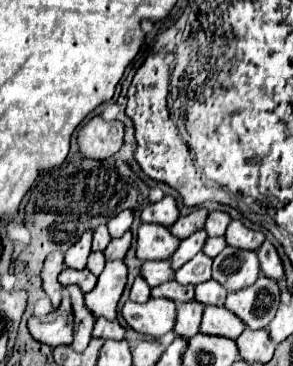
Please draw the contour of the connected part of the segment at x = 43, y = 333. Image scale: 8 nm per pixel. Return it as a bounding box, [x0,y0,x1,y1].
[28,292,72,348]

